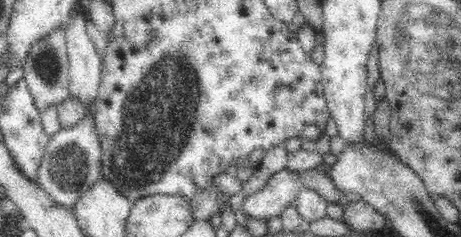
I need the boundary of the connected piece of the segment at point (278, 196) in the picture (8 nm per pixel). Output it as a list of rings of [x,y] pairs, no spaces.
[[[287,168],[276,172],[257,194],[244,196],[242,205],[245,212],[256,219],[280,216],[306,188],[305,176],[307,174],[304,171],[291,171]]]

